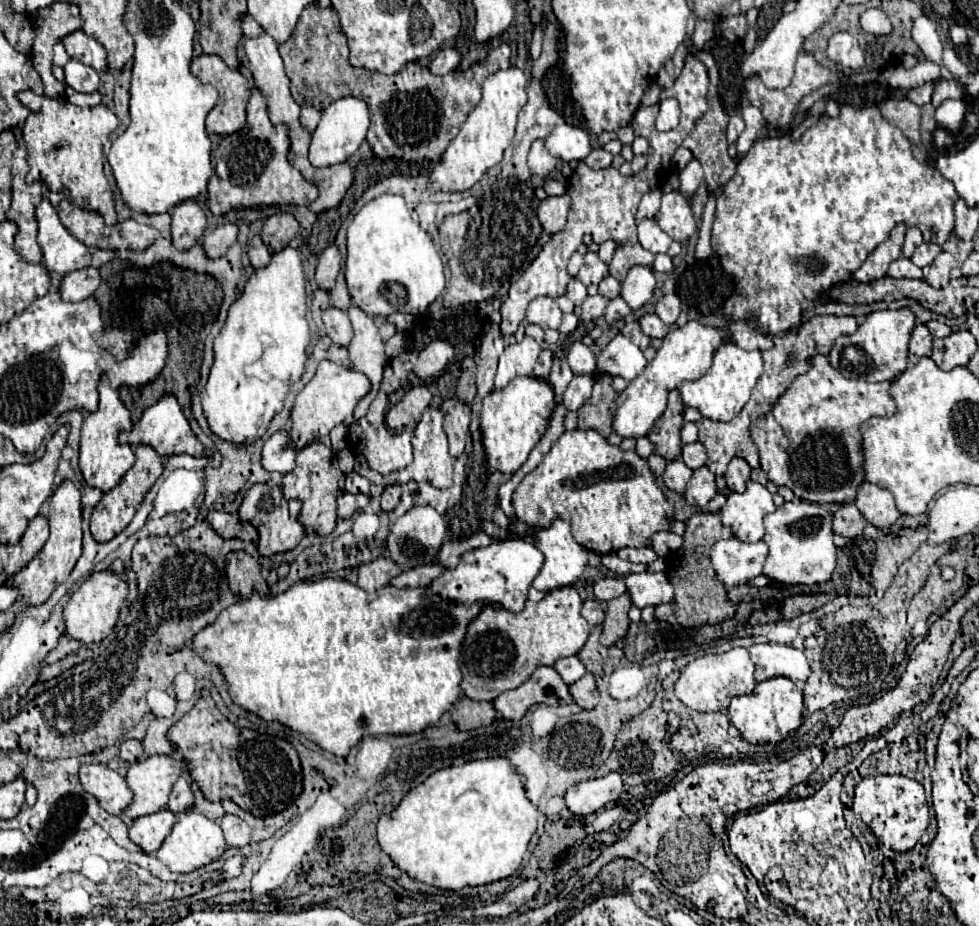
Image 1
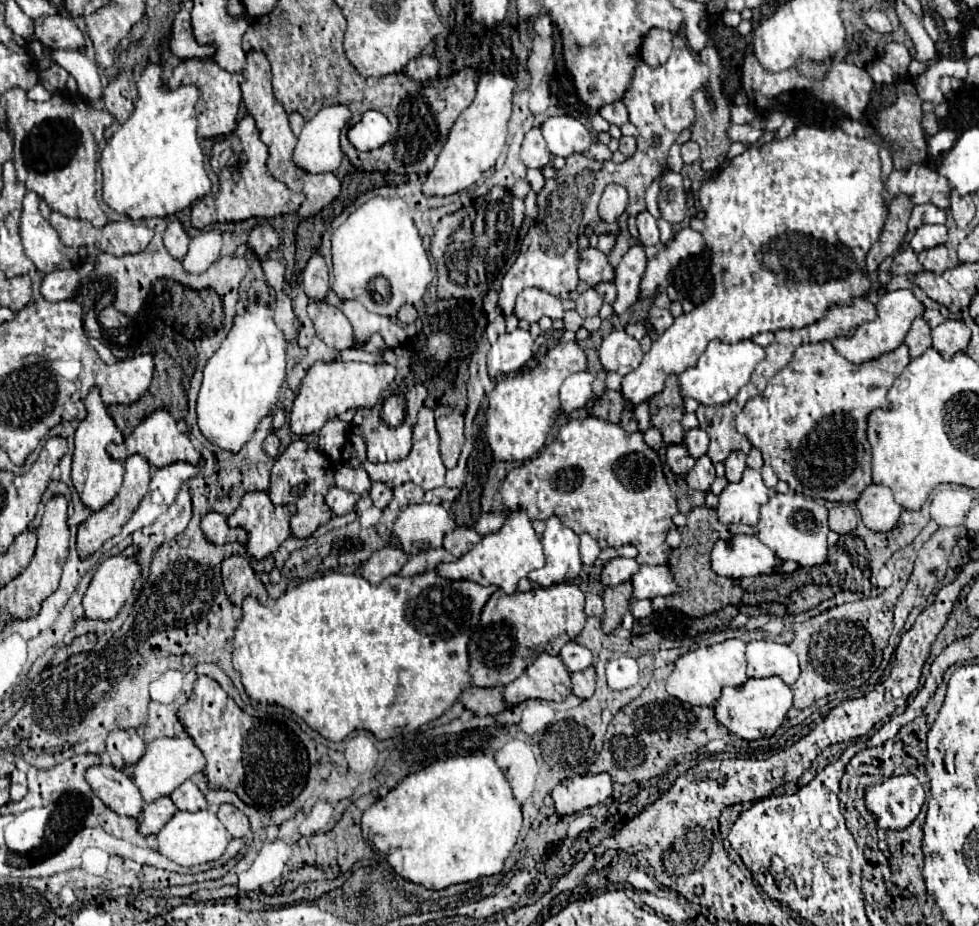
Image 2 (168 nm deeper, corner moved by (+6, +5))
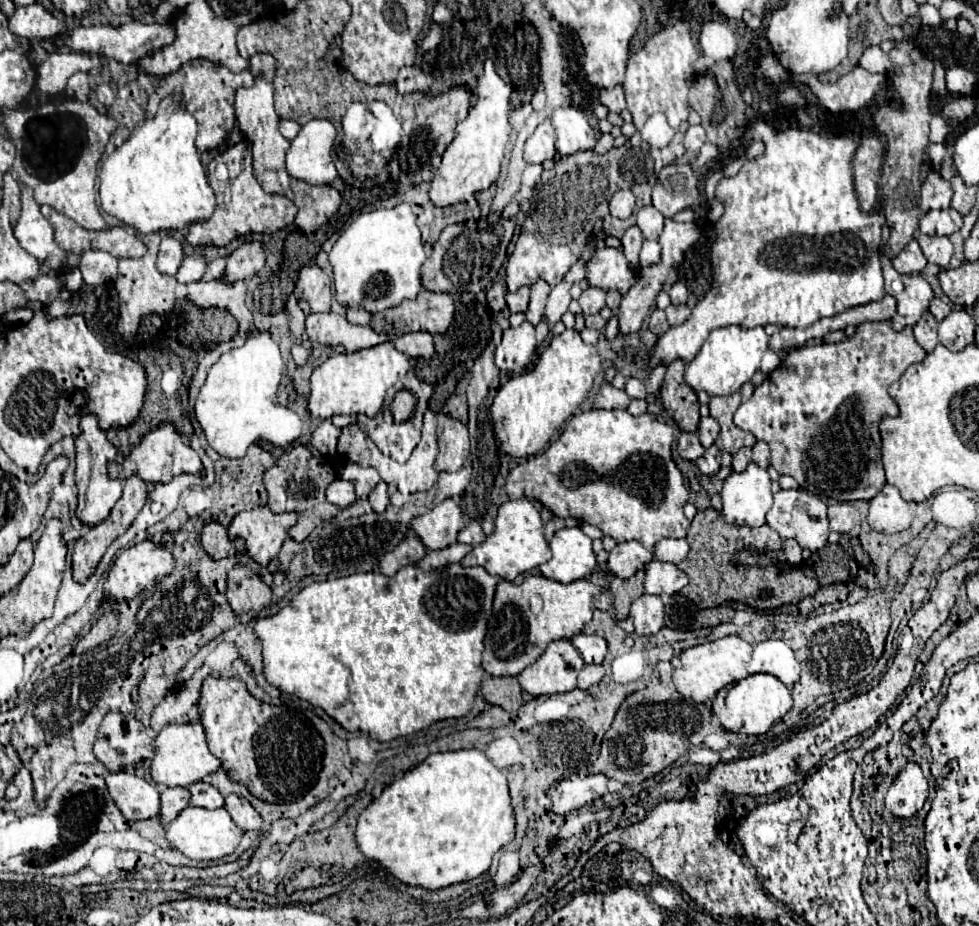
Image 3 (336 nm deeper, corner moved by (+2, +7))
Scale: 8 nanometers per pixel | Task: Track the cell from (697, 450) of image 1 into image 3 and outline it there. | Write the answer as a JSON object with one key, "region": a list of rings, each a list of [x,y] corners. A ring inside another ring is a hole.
{"region":[[[701,418],[699,422],[699,428],[697,428],[697,436],[699,436],[699,442],[703,444],[703,448],[709,448],[717,436],[719,436],[719,424],[715,418]]]}

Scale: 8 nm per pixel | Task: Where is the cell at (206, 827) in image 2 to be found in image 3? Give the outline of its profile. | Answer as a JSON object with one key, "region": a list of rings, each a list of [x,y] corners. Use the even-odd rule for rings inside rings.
{"region":[[[187,806],[171,824],[165,826],[165,838],[169,840],[169,844],[193,860],[223,858],[237,848],[241,836],[243,836],[243,830],[233,824],[233,820],[225,808],[205,810],[205,808]]]}

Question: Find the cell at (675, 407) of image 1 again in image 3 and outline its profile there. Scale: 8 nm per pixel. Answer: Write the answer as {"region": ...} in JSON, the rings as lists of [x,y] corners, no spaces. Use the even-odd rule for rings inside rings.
{"region":[[[683,360],[671,362],[659,394],[665,414],[679,426],[679,430],[695,432],[699,426],[699,402],[695,390],[683,380],[683,370]]]}

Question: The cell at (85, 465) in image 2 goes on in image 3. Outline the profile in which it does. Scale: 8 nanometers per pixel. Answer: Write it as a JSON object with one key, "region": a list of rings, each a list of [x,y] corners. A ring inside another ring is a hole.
{"region":[[[95,414],[81,416],[79,428],[81,428],[81,434],[75,438],[75,481],[78,488],[78,505],[75,514],[79,516],[81,522],[95,526],[109,516],[111,508],[121,498],[123,484],[117,478],[115,480],[109,478],[107,462],[109,460],[123,460],[123,454],[115,444],[111,444],[107,440],[105,430],[99,426],[99,418]]]}

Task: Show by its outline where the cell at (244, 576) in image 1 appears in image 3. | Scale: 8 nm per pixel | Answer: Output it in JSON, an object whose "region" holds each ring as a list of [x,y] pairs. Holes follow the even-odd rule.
{"region":[[[235,564],[227,574],[227,600],[243,624],[271,604],[271,588],[245,564]]]}

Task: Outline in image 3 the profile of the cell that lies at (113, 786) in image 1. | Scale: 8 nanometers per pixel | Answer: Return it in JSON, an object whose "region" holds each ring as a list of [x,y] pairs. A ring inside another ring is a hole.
{"region":[[[111,772],[105,778],[117,808],[129,820],[155,818],[159,814],[159,792],[155,784],[127,772]]]}

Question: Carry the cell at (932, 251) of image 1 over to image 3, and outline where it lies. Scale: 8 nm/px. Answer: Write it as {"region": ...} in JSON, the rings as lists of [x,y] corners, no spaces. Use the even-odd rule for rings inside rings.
{"region":[[[953,208],[931,210],[919,220],[919,232],[927,236],[951,236],[963,226],[963,216]]]}

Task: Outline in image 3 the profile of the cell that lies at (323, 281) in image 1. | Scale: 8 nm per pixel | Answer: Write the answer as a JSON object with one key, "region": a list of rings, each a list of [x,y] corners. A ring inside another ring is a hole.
{"region":[[[317,264],[303,266],[297,286],[303,290],[303,300],[309,304],[309,312],[327,312],[331,302],[331,278]]]}

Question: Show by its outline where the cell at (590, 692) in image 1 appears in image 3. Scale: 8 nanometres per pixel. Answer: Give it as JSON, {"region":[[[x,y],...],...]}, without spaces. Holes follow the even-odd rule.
{"region":[[[595,664],[583,666],[581,672],[579,672],[579,688],[581,690],[589,690],[591,686],[595,686],[595,684],[601,682],[603,674],[605,674],[603,666],[595,666]]]}

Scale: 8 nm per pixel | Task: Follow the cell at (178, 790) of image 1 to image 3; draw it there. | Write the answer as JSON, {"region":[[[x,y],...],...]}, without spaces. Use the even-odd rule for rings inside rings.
{"region":[[[195,782],[187,790],[191,794],[191,806],[199,806],[207,810],[223,806],[223,796],[207,782]]]}

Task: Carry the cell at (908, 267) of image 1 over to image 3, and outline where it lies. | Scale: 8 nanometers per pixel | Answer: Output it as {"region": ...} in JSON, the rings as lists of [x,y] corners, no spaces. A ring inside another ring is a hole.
{"region":[[[911,240],[911,242],[901,250],[901,254],[891,260],[891,264],[893,264],[893,268],[895,268],[899,274],[919,274],[919,272],[925,268],[927,260],[925,260],[925,256],[923,256],[917,240]]]}

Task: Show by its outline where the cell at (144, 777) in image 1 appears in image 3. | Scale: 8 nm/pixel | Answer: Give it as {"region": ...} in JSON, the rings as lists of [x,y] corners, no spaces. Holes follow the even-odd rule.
{"region":[[[199,722],[197,724],[183,724],[183,726],[177,726],[177,724],[165,726],[157,734],[153,748],[155,748],[155,756],[151,762],[151,778],[157,786],[169,786],[169,788],[183,786],[183,788],[187,788],[189,784],[199,782],[203,776],[221,768],[221,762],[207,748],[205,732],[203,732],[203,726]]]}

